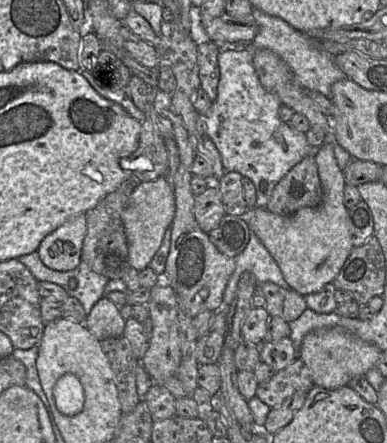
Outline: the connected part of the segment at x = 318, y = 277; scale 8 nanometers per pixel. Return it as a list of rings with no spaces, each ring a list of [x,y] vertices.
[[[332,136],[318,147],[315,160],[324,190],[323,200],[318,206],[303,207],[290,215],[277,215],[266,208],[253,207],[248,209],[246,214],[239,216],[247,222],[250,232],[254,233],[269,251],[292,290],[303,296],[319,292],[326,284],[332,283],[354,247],[349,233],[349,209],[344,205],[346,181],[335,157]]]

